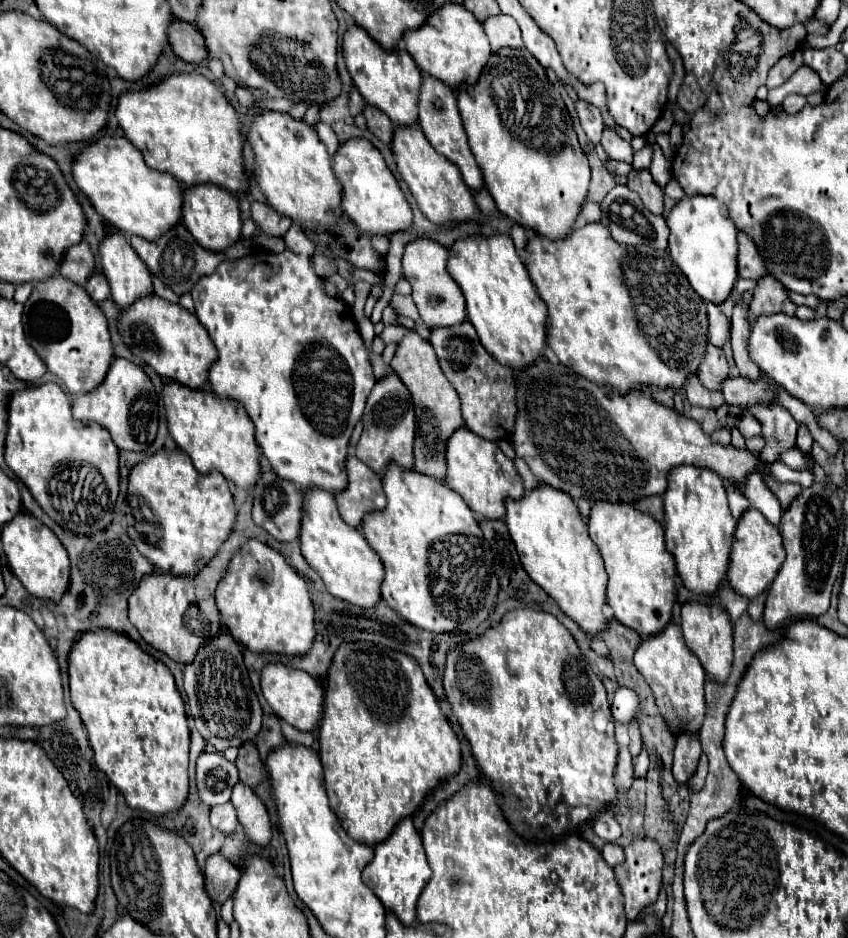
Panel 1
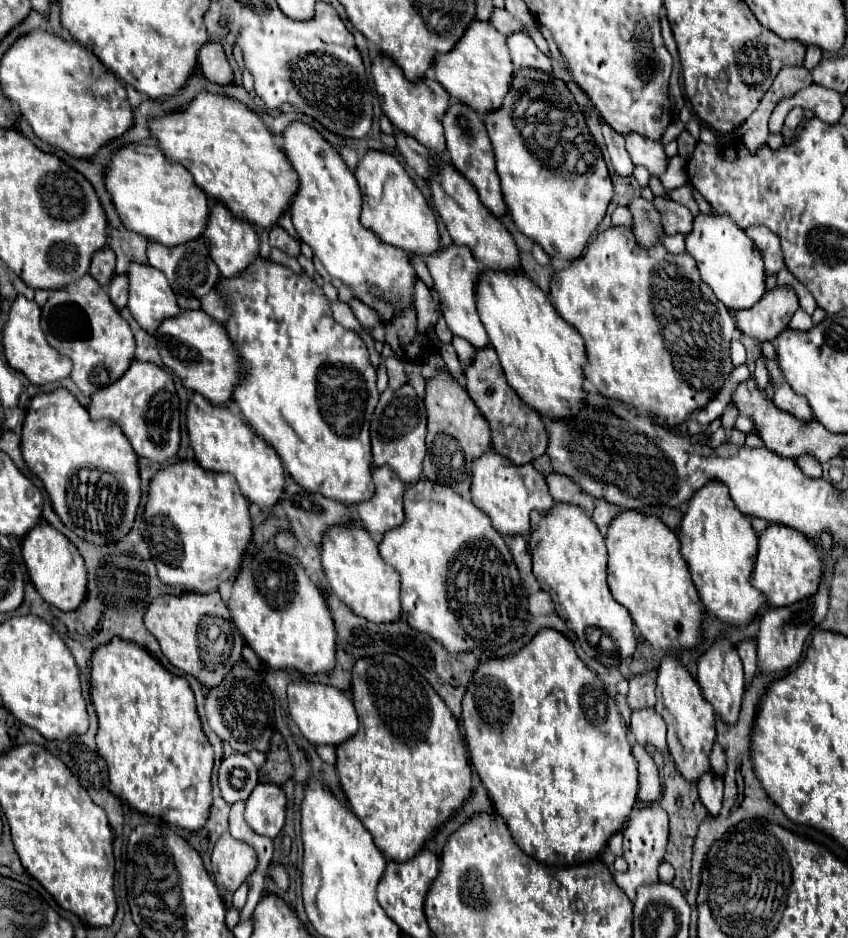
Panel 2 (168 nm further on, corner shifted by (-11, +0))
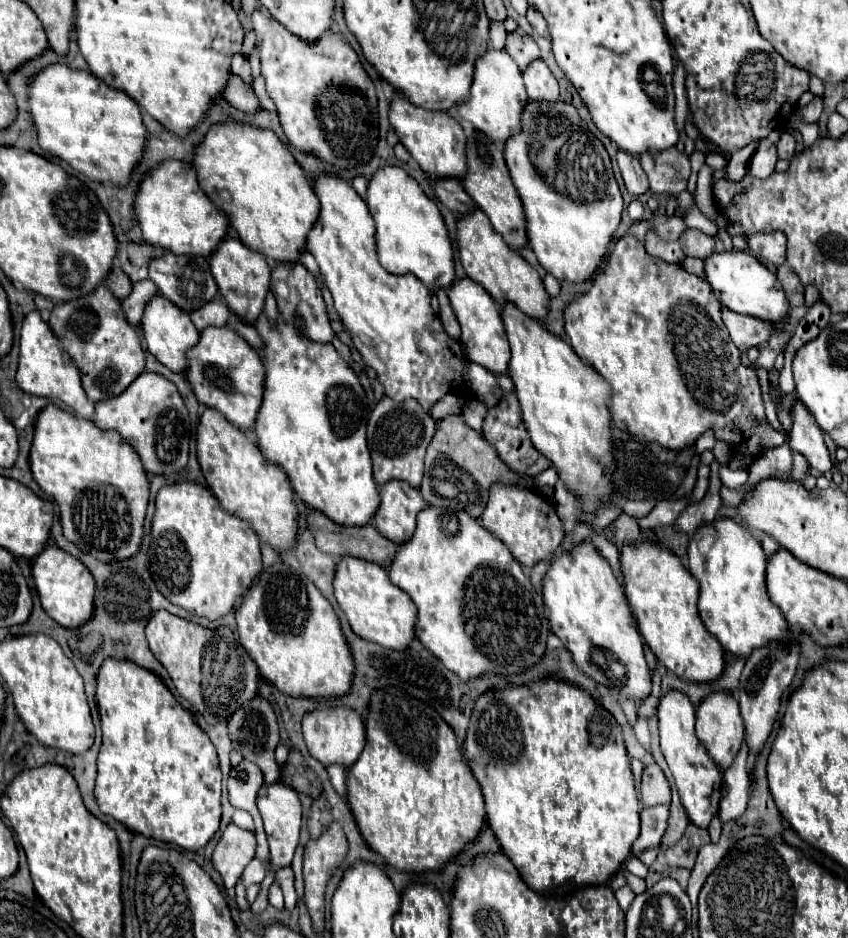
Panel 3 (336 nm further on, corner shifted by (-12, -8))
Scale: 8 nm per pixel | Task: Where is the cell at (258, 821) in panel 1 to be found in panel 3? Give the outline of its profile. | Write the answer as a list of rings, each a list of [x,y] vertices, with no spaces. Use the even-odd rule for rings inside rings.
[[[273,783],[273,785],[265,785],[263,791],[257,797],[257,807],[261,811],[263,817],[263,825],[265,825],[265,833],[267,833],[267,843],[269,843],[269,859],[271,859],[271,869],[267,871],[265,879],[259,883],[259,897],[253,903],[253,911],[259,913],[267,907],[267,891],[273,883],[275,871],[281,867],[291,865],[297,841],[299,841],[299,825],[301,825],[301,803],[297,797],[297,791],[289,785],[281,785],[281,783]]]

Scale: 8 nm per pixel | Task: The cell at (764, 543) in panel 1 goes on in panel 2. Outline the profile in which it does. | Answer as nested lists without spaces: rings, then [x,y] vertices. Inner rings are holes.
[[[772,523],[758,539],[758,555],[750,581],[766,597],[770,607],[792,605],[816,591],[822,575],[822,561],[814,543],[804,533],[786,525]]]

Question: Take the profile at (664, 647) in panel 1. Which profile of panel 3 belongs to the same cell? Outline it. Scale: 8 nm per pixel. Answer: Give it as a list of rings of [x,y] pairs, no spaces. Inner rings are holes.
[[[671,691],[661,699],[659,705],[659,733],[661,733],[661,753],[673,773],[681,805],[689,817],[689,821],[701,829],[707,829],[711,819],[719,811],[721,799],[721,783],[723,773],[713,765],[705,747],[699,743],[695,735],[695,709],[691,701],[679,691]]]

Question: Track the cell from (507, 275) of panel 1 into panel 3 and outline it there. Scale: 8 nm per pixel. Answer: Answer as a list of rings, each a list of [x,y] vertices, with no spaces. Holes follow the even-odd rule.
[[[515,305],[501,307],[501,317],[511,345],[509,377],[515,383],[515,393],[521,403],[523,421],[527,425],[531,441],[537,451],[541,451],[541,455],[545,455],[557,469],[557,475],[565,483],[565,487],[581,501],[579,509],[585,513],[597,513],[613,493],[613,483],[609,483],[609,467],[613,467],[613,435],[609,413],[611,387],[597,371],[587,367],[575,355],[569,343],[549,333],[541,323],[521,313]]]

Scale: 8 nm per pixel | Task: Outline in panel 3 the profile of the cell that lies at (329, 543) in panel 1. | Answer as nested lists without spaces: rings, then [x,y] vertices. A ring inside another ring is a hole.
[[[341,557],[335,571],[335,599],[339,609],[347,615],[349,625],[355,635],[373,641],[385,649],[405,651],[415,639],[415,619],[417,609],[413,607],[409,595],[391,583],[387,571],[357,557]]]

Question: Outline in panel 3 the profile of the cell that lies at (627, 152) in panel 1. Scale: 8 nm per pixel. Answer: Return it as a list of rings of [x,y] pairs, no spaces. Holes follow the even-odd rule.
[[[675,147],[665,149],[657,157],[643,155],[641,167],[649,177],[651,191],[661,195],[661,193],[673,193],[679,195],[687,187],[687,179],[691,173],[691,163],[686,153],[677,151]]]

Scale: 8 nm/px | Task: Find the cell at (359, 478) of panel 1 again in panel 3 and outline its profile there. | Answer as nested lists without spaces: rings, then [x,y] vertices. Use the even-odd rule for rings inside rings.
[[[389,481],[381,487],[381,507],[373,525],[393,543],[407,543],[415,531],[415,517],[425,507],[419,489],[401,481]]]

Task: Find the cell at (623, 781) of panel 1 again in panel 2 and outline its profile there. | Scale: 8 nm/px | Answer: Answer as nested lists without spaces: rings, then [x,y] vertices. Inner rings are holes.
[[[634,745],[634,757],[638,763],[638,799],[652,803],[658,799],[660,795],[660,775],[658,769],[652,761],[652,755],[648,751],[644,751],[642,745]]]

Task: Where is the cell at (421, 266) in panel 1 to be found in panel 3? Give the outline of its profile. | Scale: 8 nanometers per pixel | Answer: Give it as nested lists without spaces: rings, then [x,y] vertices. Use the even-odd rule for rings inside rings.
[[[469,277],[453,283],[447,289],[447,295],[449,295],[451,307],[461,323],[461,331],[463,331],[461,343],[465,347],[469,361],[479,363],[481,367],[489,369],[491,373],[507,373],[511,355],[509,355],[509,341],[507,341],[507,333],[503,329],[499,305],[489,297],[489,293],[481,285],[477,285]]]

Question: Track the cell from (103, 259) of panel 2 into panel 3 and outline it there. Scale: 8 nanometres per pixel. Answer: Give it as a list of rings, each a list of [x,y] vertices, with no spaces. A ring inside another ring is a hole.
[[[113,267],[113,271],[107,275],[105,279],[105,287],[117,297],[117,299],[125,299],[125,295],[129,295],[129,287],[131,287],[131,279],[125,275],[125,271],[121,271],[121,267]]]

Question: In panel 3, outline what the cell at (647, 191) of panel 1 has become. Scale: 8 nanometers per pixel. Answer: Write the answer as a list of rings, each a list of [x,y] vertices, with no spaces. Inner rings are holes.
[[[689,229],[679,237],[679,245],[683,247],[687,257],[699,257],[705,259],[705,255],[711,255],[715,251],[715,239],[697,231]]]

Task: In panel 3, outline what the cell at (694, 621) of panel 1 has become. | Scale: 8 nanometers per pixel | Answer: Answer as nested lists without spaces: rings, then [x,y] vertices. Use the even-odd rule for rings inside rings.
[[[713,693],[697,707],[697,737],[701,745],[705,745],[707,755],[721,771],[725,771],[737,757],[743,743],[743,735],[745,735],[745,727],[735,697],[725,693]]]

